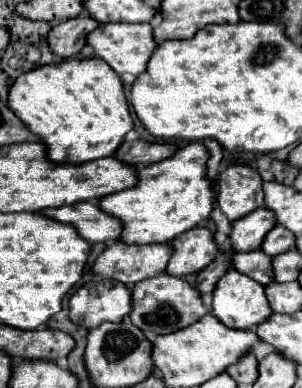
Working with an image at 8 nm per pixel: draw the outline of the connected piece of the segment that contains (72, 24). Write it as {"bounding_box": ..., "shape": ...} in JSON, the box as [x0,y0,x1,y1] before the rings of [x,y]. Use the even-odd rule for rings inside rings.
{"bounding_box":[47,16,99,58],"shape":[[[77,16],[57,22],[51,28],[47,42],[55,54],[59,54],[61,58],[71,58],[81,52],[81,48],[85,46],[85,34],[89,34],[89,30],[95,30],[97,24],[99,22],[89,16]]]}

